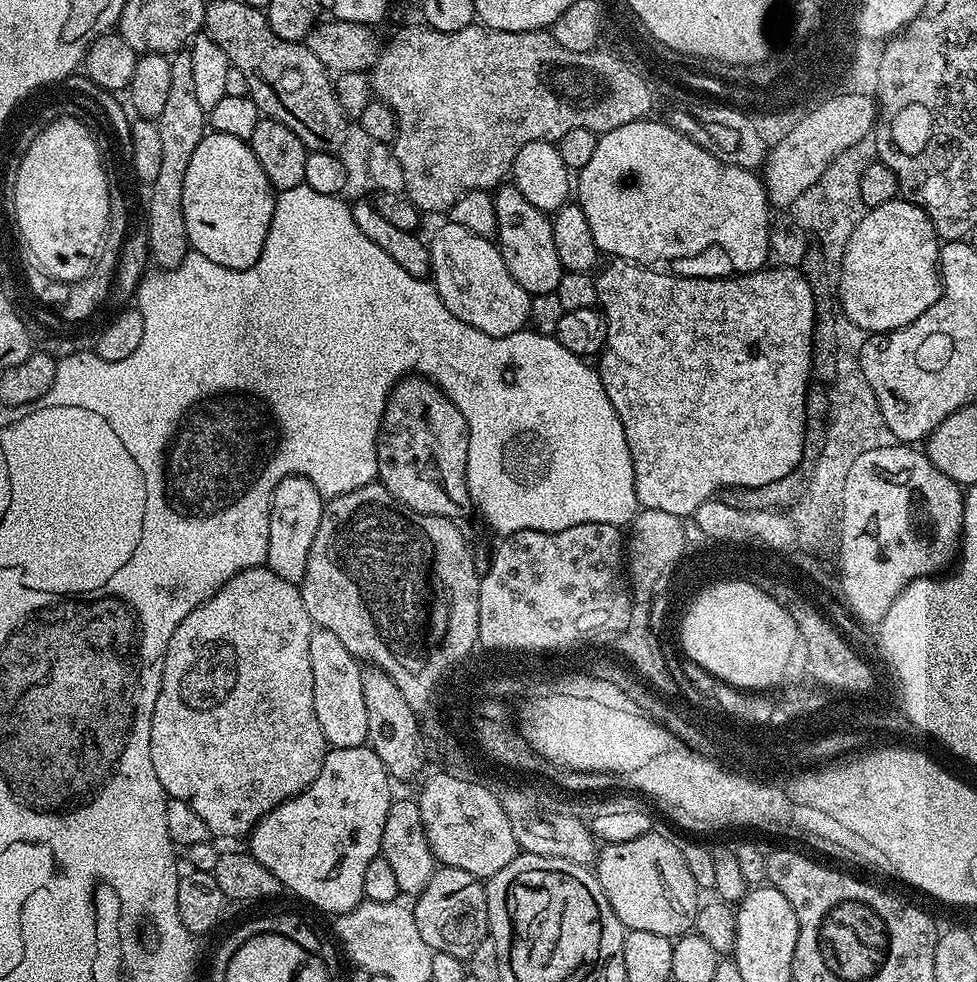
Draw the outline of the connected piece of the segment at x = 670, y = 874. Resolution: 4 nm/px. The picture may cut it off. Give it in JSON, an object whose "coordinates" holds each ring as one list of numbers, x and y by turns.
{"coordinates":[[653,830,642,834,642,838,630,838,630,842,604,844,594,861,594,871,596,881,602,886,614,914,618,914,628,932,647,930,649,934,679,938,691,933,696,927,696,915,702,903,702,890,690,875,686,858,682,858,680,844,668,836,659,836,658,832]]}

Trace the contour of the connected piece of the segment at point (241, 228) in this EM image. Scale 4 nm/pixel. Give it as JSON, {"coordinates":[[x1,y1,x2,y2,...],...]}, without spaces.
{"coordinates":[[213,131,205,134,190,158,186,182,182,182,182,214,186,218,186,234,191,251,230,270,254,266,262,254,262,246,266,246,266,234,270,230,275,205,273,186,266,178,262,166,258,166,258,158,254,158,251,147,243,140,230,138,230,134]]}

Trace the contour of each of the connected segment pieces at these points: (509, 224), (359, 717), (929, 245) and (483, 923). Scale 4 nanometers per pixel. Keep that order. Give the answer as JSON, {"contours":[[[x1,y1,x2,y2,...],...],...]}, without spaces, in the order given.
{"contours":[[[500,186,494,192,494,214,496,215,495,243,506,262,506,270,514,277,514,282,522,286,528,295,550,294,556,291,558,278,562,278,564,267,554,247,552,216,538,210,531,202,526,202,514,186]],[[316,628,310,638,310,670,314,670,314,714,318,714,318,726,322,726,322,734,329,745,334,748,358,748,367,741,366,697,362,694,362,678,364,672,355,656,338,642,330,630]],[[903,198,882,202,882,206,868,209,872,216,863,219,853,234,845,260,845,280,838,289,838,300,845,310,843,317,861,327,867,334,893,332,914,322,940,297,940,246,934,226,923,207]],[[443,866,437,867,436,873,430,878,426,890,415,897,411,909,414,914,414,922,418,922,418,930,426,942,426,946,430,946,433,952,454,954,454,958,467,962,474,954,474,950,478,950,478,946,482,946,482,942,489,939,488,893,481,877,466,874,466,870]]]}

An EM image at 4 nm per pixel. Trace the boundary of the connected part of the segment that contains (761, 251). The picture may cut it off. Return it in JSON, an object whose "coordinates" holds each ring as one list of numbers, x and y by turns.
{"coordinates":[[645,118,626,122,626,126,618,126,614,130,603,133,594,146,594,155,586,166,578,169,574,180,574,196,578,201,582,214,586,214,586,222,590,222,590,234,594,234,594,242,605,257,627,260,629,264,641,266,670,266,678,276,710,276,723,278,733,274,758,272,768,263,768,234,770,231,770,201,764,189,764,181,753,169,739,168,733,164,722,162,698,146,686,134,674,130,663,119]]}

